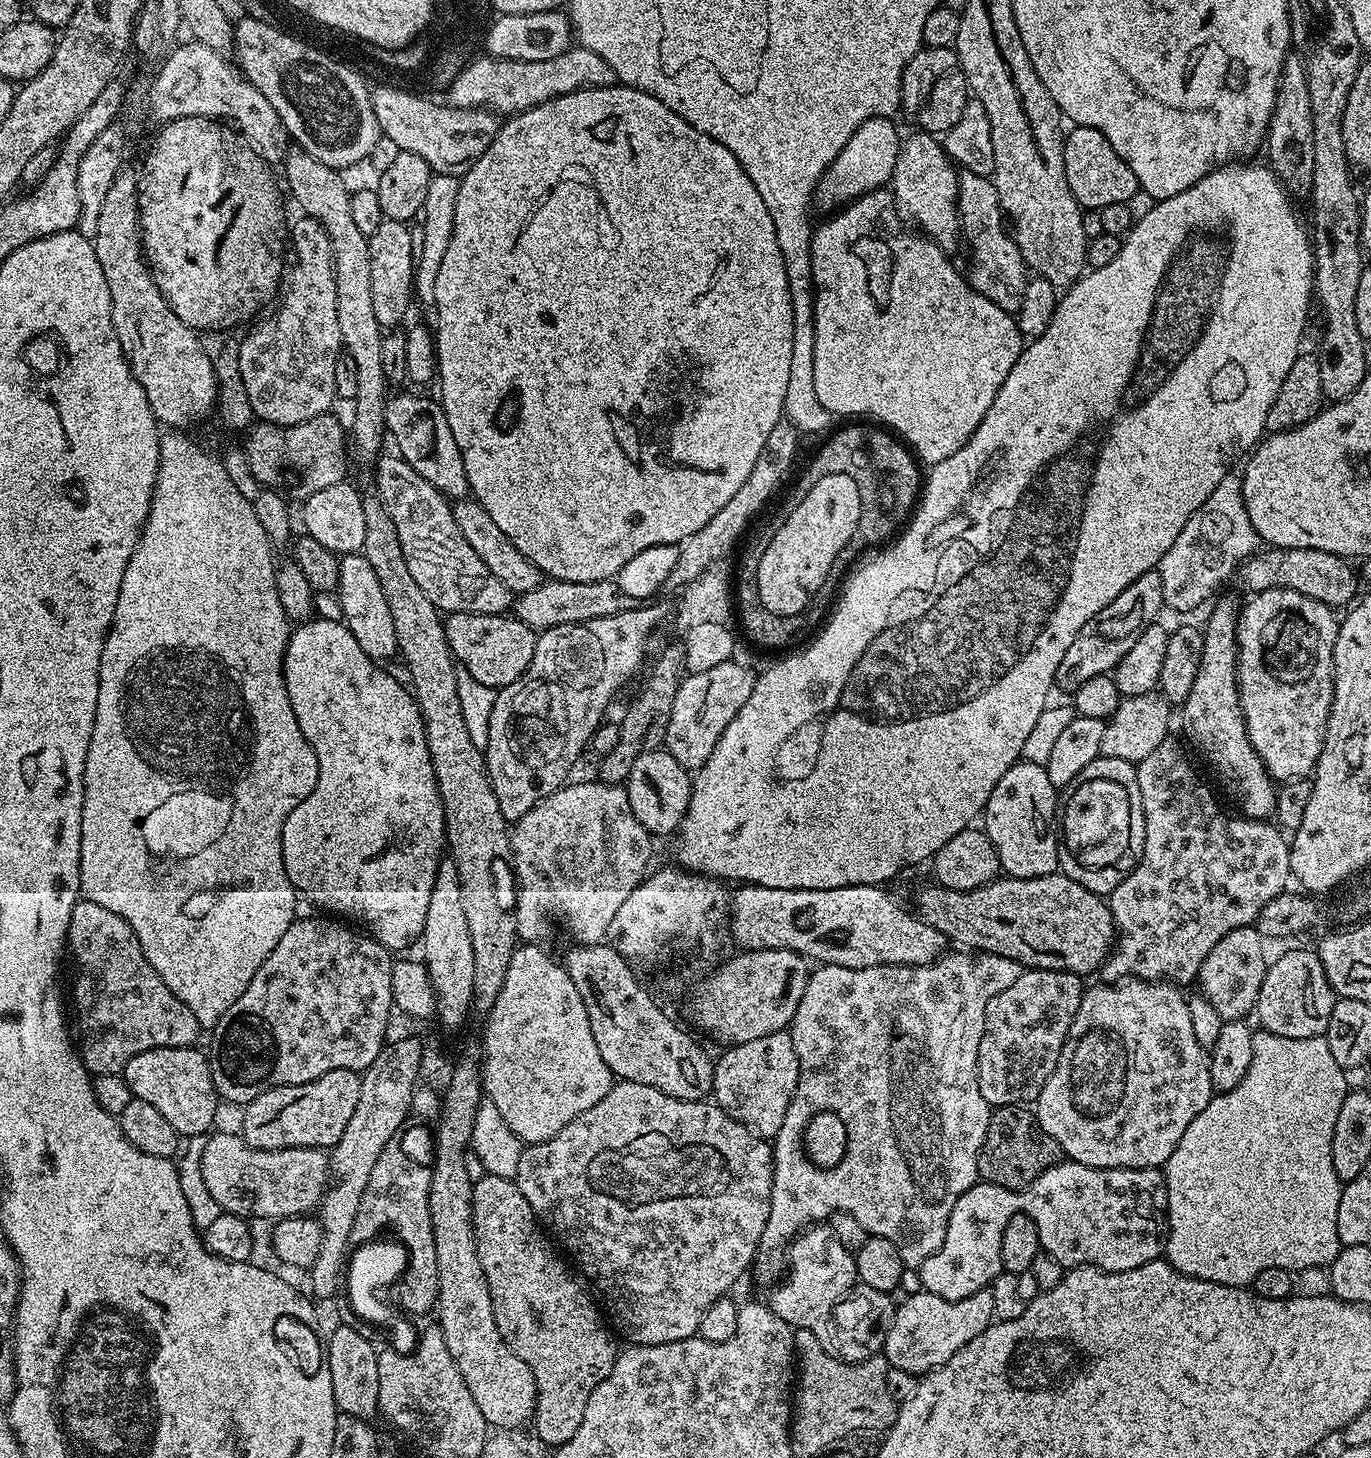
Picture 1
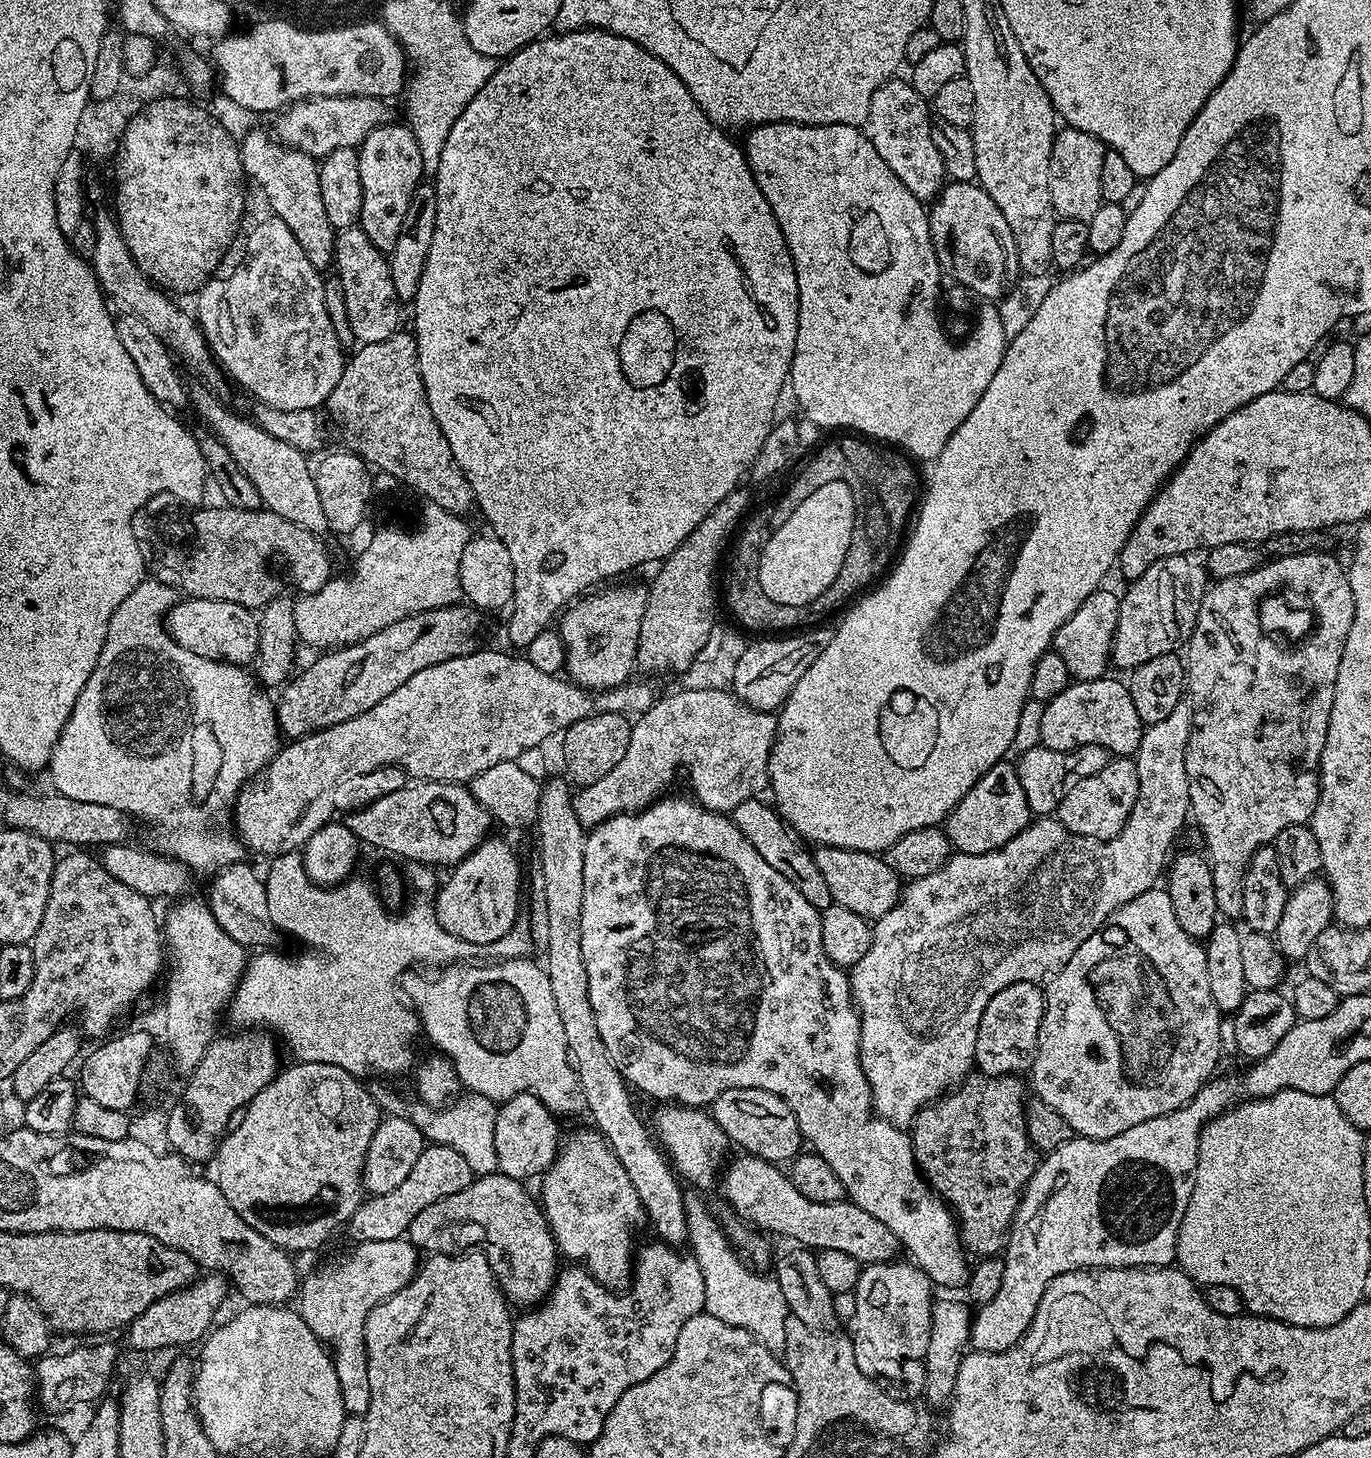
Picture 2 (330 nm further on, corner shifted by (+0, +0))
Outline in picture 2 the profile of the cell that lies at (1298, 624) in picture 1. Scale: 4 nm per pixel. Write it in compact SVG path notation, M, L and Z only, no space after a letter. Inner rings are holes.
M1326 553L1298 554L1296 557L1272 558L1252 573L1216 580L1205 591L1196 625L1186 645L1186 692L1192 705L1192 729L1184 751L1186 778L1190 786L1191 819L1196 819L1204 844L1208 847L1207 859L1212 865L1214 878L1214 902L1221 917L1236 922L1244 914L1244 873L1248 863L1259 848L1271 845L1282 830L1291 824L1308 824L1320 793L1320 755L1326 746L1326 730L1330 722L1330 710L1334 702L1334 682L1338 678L1338 662L1342 662L1342 650L1346 646L1346 634L1350 634L1350 622L1354 622L1354 594L1350 590L1345 565Z

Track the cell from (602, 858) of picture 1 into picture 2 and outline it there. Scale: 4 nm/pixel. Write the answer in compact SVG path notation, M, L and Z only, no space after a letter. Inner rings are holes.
M681 687L661 700L659 697L652 707L635 717L630 746L626 746L622 762L618 762L610 774L598 778L598 782L585 784L575 793L576 817L585 826L595 826L612 816L635 814L661 795L659 792L679 774L680 768L688 771L688 784L692 787L695 803L709 812L732 814L739 803L769 791L768 759L775 740L776 716L773 713L757 712L725 689L690 690Z

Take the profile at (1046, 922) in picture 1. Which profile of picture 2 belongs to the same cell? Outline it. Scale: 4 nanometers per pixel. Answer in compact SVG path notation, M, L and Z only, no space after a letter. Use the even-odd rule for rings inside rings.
M849 848L815 849L816 865L830 890L833 904L846 906L854 914L863 916L869 922L875 922L885 916L900 901L902 895L902 878L879 855L871 852L859 852Z

